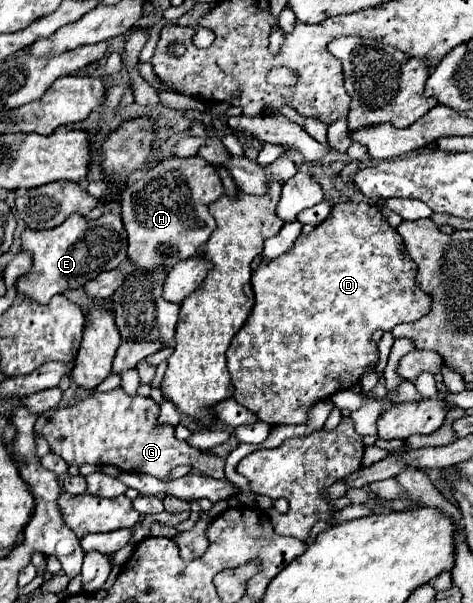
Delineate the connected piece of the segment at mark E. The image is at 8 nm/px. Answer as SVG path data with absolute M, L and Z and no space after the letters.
M110 211L102 213L96 221L74 215L54 229L26 229L22 233L22 251L32 255L32 269L18 277L16 291L40 305L48 305L54 295L82 287L106 269L116 269L126 259L126 231L122 229L120 215Z

